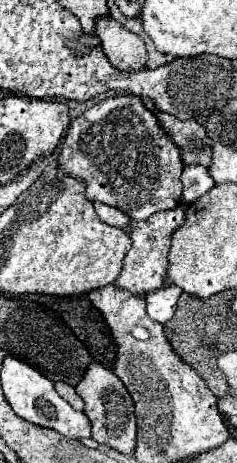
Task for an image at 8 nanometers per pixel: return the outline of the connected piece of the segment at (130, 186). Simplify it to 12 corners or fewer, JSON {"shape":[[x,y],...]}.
{"shape":[[136,94],[70,122],[58,164],[134,220],[178,206],[180,148]]}

